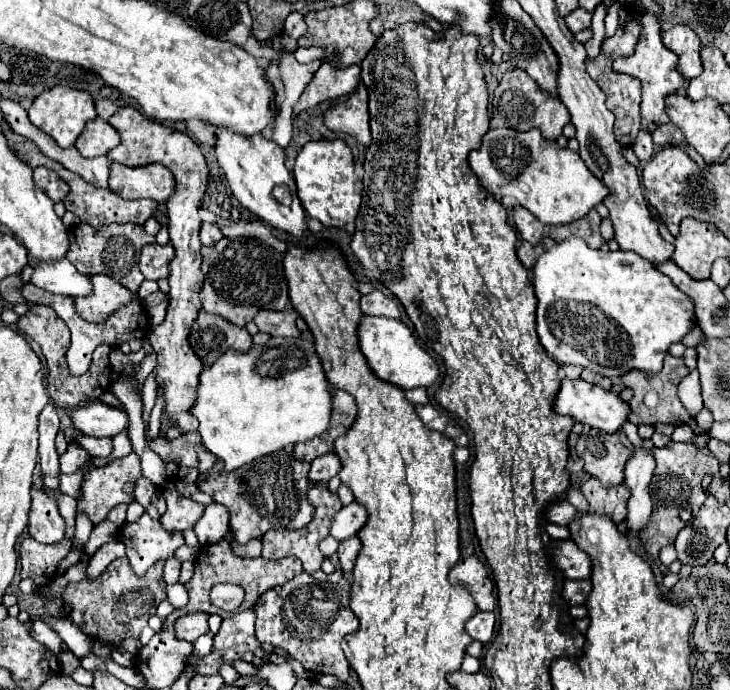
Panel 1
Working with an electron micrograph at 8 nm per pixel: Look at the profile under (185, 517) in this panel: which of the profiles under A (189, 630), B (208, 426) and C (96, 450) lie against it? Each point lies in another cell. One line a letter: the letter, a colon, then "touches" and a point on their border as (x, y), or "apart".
A: apart
B: apart
C: apart

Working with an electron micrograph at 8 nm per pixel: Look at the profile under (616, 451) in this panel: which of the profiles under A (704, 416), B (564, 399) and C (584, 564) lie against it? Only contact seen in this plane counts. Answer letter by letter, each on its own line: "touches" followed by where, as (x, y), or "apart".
A: apart
B: touches (604, 430)
C: apart

